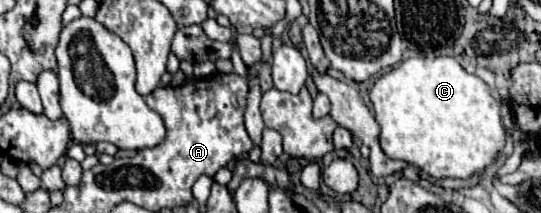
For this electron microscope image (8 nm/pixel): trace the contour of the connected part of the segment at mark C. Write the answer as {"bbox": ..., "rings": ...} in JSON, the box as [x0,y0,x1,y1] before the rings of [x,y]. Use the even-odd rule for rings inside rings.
{"bbox":[370,57,506,179],"rings":[[[414,57],[402,61],[390,73],[382,75],[370,89],[374,115],[380,125],[380,145],[390,159],[406,161],[422,173],[444,179],[468,179],[476,171],[490,167],[506,143],[506,133],[500,117],[500,103],[490,95],[490,87],[476,75],[466,73],[454,57]]]}

